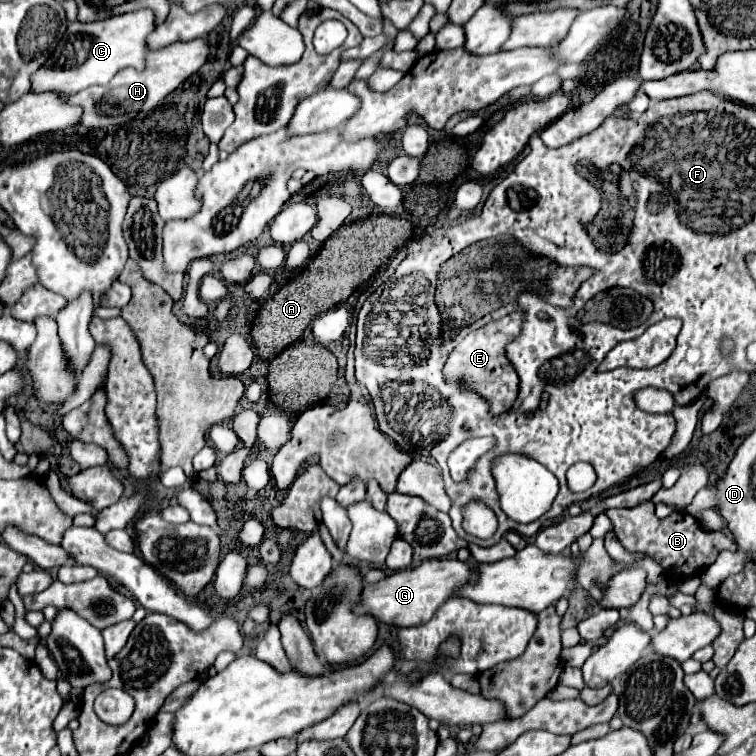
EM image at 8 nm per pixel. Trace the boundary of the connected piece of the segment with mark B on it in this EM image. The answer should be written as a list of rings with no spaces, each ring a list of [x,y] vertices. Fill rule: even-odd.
[[[646,501],[644,505],[636,505],[636,507],[626,507],[626,509],[608,509],[604,513],[610,517],[620,543],[628,551],[648,553],[670,573],[676,565],[690,565],[690,575],[694,575],[698,571],[696,555],[736,549],[736,543],[730,537],[726,537],[724,533],[718,533],[718,531],[704,531],[700,527],[700,523],[685,511],[676,511],[666,519],[658,519],[654,513],[652,501]]]

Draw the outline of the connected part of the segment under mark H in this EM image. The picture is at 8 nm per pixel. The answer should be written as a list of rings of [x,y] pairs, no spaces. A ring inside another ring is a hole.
[[[194,39],[186,43],[172,43],[162,49],[150,51],[146,59],[146,67],[142,71],[128,67],[116,73],[116,77],[108,85],[94,85],[88,87],[72,97],[68,97],[70,103],[82,105],[82,125],[86,127],[106,127],[106,125],[122,125],[126,121],[132,121],[138,113],[148,113],[156,109],[170,93],[174,93],[180,85],[184,85],[194,73],[202,69],[202,65],[210,57],[210,43],[208,39]]]

